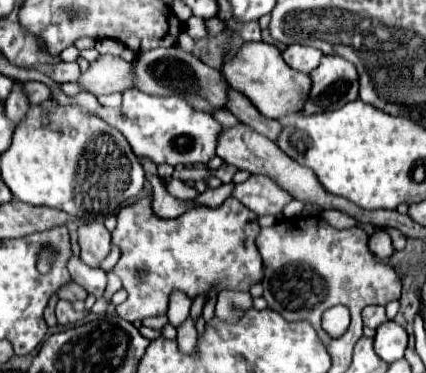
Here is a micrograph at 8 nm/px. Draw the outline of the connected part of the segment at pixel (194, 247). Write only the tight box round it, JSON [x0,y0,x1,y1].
[112,196,264,320]

